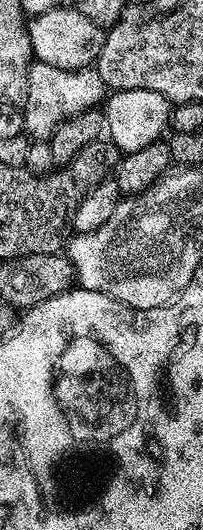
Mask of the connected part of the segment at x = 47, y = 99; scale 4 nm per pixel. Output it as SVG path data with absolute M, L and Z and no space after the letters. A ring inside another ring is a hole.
M33 60L28 68L24 110L24 133L38 141L48 141L52 132L71 117L95 109L105 100L106 86L102 75L94 67L86 69L59 69L50 63Z

